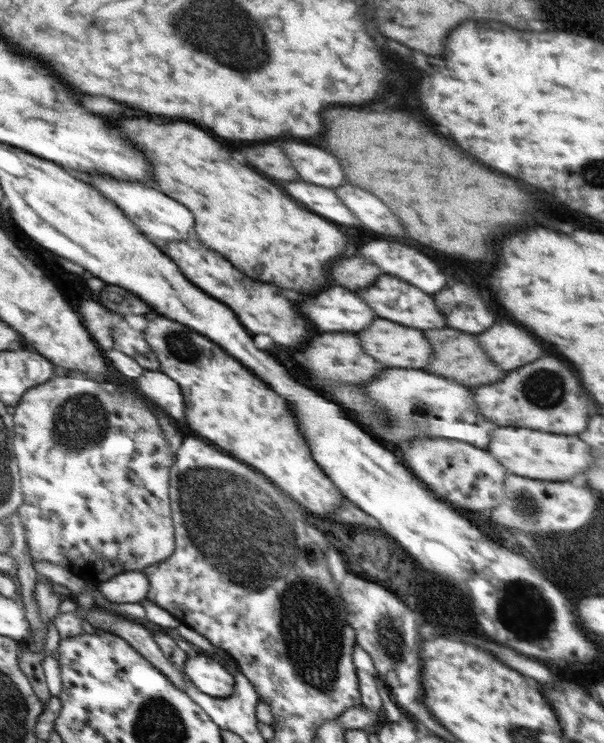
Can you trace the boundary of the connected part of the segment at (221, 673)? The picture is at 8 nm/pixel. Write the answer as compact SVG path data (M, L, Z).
M201 654L190 656L184 662L184 671L194 686L208 696L228 698L234 693L234 676L212 658L206 658Z

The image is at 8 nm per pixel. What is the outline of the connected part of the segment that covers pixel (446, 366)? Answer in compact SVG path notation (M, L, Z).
M446 328L446 330L428 330L426 334L430 334L430 342L434 342L434 350L436 350L436 356L430 364L430 372L434 374L442 374L446 378L452 378L456 382L462 382L472 388L472 386L478 386L478 384L492 384L492 382L498 382L506 376L504 370L500 370L488 356L486 352L482 350L482 346L478 344L478 338L474 334L466 334L466 332L460 332L460 330L454 330L454 328Z

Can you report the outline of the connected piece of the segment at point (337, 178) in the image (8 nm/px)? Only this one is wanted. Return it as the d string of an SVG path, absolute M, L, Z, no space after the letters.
M284 142L282 146L300 172L302 180L310 180L312 184L326 188L336 188L338 184L344 184L344 170L338 158L334 158L330 152L296 142Z

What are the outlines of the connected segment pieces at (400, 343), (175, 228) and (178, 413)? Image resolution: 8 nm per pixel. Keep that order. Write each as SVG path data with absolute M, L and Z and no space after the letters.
M378 318L370 330L360 334L362 342L366 342L366 350L370 350L370 356L392 368L422 370L434 356L432 344L424 338L422 330L412 330L390 320Z
M83 176L86 181L93 183L98 187L113 202L118 203L130 218L134 218L134 222L138 222L138 226L142 226L142 231L150 236L160 248L164 247L170 242L190 242L196 240L196 232L194 232L194 220L192 211L188 210L186 206L178 203L178 200L171 198L164 191L140 182L118 182L110 176Z
M147 370L144 376L137 380L138 388L146 393L148 400L158 405L160 410L166 410L174 422L184 422L186 405L178 382L164 371Z

